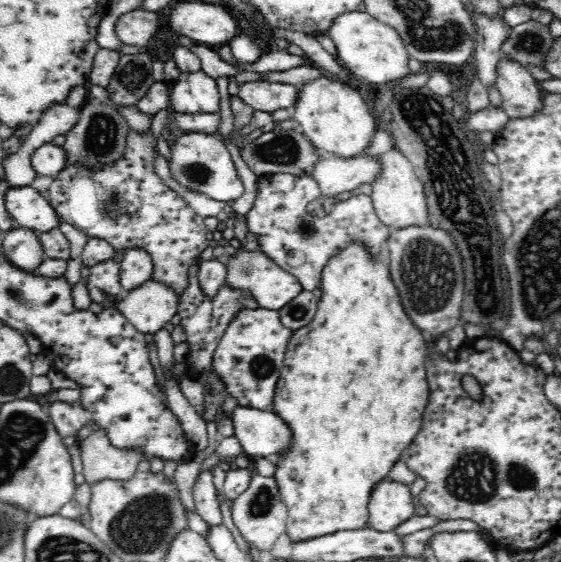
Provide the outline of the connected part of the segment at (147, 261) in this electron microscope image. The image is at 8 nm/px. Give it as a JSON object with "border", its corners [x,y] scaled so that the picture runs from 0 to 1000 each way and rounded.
{"border":[[[246,438],[217,445],[214,473],[214,496],[221,516],[237,516],[255,502],[269,498],[275,482],[271,456]]]}

